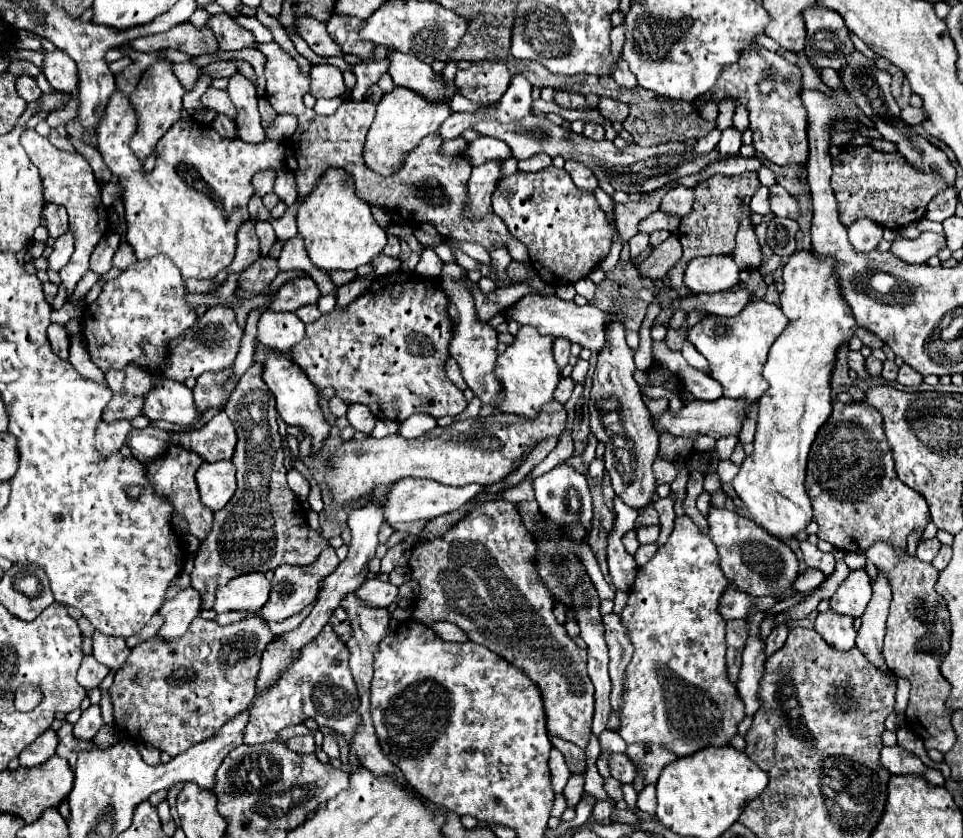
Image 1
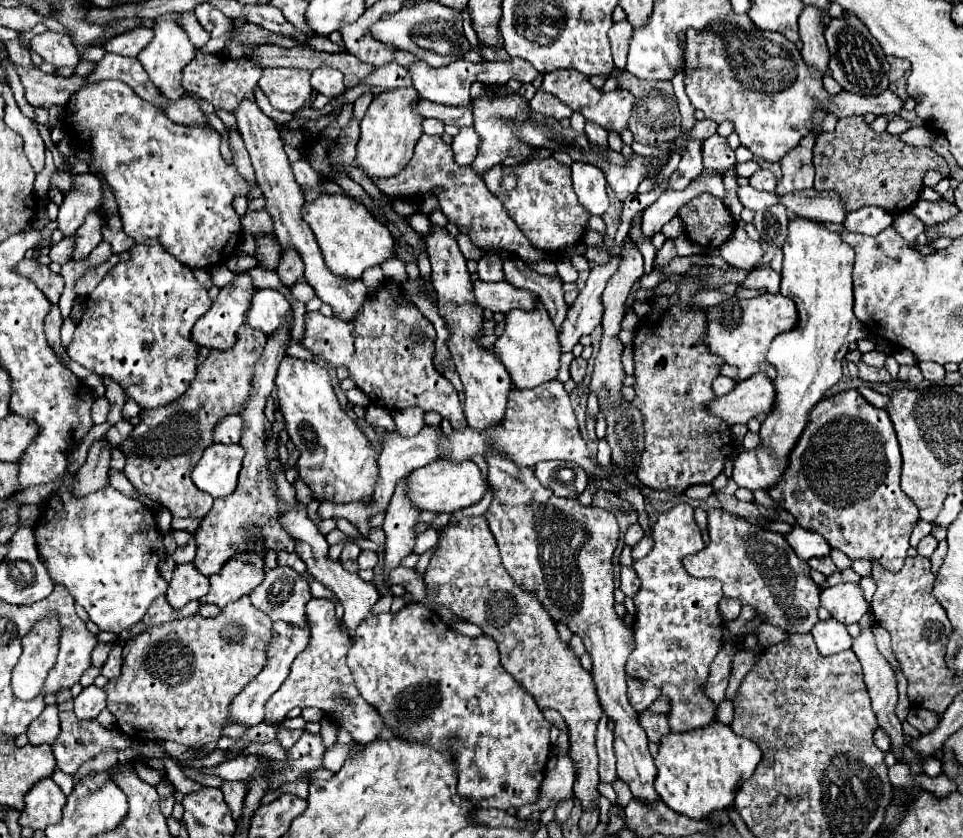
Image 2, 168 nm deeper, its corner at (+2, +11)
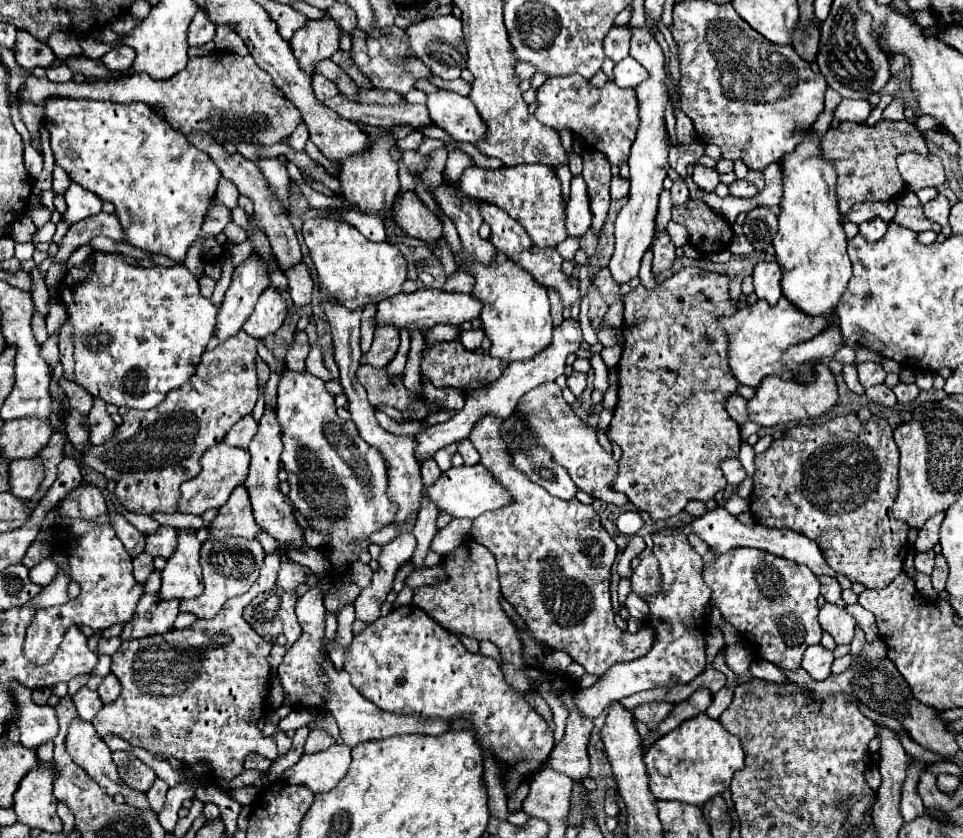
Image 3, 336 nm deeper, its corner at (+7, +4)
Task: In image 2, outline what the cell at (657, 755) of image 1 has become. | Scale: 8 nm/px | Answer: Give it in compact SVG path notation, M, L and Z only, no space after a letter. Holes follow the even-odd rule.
M643 710L639 714L639 724L645 728L649 740L651 742L657 742L657 744L671 730L669 728L669 722L667 722L667 714L655 714L651 710Z

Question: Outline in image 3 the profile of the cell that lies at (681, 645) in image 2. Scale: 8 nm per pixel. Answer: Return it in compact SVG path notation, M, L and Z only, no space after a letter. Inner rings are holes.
M652 535L654 555L660 563L660 589L646 599L650 615L646 627L654 631L654 647L640 659L628 663L616 663L610 671L598 679L590 689L578 689L576 705L584 717L598 717L608 703L620 701L650 687L674 687L690 683L706 667L706 627L710 589L702 581L702 557L696 549L682 539L682 535Z

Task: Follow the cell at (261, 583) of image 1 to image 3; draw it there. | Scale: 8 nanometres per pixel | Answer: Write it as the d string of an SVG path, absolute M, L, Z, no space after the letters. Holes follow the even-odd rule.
M238 539L208 541L206 545L202 545L200 565L204 569L204 593L198 599L182 601L180 611L194 613L200 619L212 619L230 597L246 593L258 579L258 569L260 569L260 559L262 559L258 551L262 551L258 543L238 541Z

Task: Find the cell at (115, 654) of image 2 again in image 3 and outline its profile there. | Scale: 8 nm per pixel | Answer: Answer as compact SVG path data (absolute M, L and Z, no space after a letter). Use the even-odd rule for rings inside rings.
M108 673L104 677L102 685L98 687L98 695L100 695L102 703L112 703L120 695L120 683L118 683L118 677L114 673Z

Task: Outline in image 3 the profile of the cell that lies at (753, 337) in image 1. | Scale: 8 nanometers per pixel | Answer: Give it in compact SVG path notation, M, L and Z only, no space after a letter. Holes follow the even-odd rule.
M780 297L780 301L774 307L770 307L766 301L756 301L754 305L746 305L738 309L734 315L718 319L718 325L728 335L728 359L730 359L730 369L734 377L742 385L758 387L758 383L766 375L792 379L792 373L780 365L782 351L788 345L802 343L816 337L826 327L826 319L808 317L802 311L798 311L788 299Z

